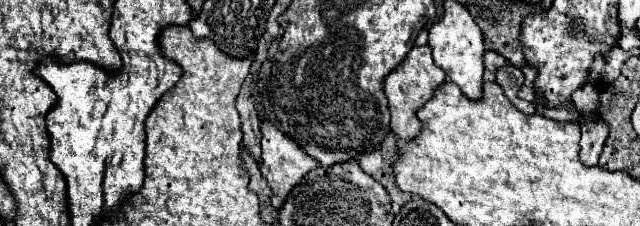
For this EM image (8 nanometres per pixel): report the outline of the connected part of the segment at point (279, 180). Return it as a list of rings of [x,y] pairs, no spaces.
[[[262,120],[260,124],[260,132],[262,132],[262,142],[260,142],[260,148],[262,148],[262,160],[260,160],[260,172],[262,176],[266,178],[270,190],[272,190],[272,196],[270,196],[270,202],[280,208],[286,200],[286,194],[312,170],[316,168],[316,160],[312,160],[312,156],[308,156],[296,142],[292,142],[292,138],[288,138],[284,132],[280,132],[278,128],[274,128],[268,120]]]

